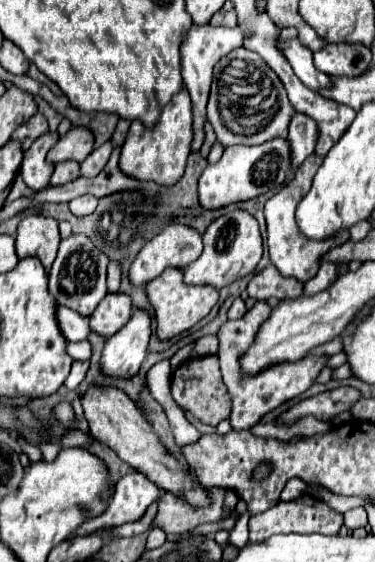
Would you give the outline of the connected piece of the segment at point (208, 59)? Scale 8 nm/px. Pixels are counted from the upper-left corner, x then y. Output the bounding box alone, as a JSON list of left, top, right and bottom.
[181,24,243,150]

